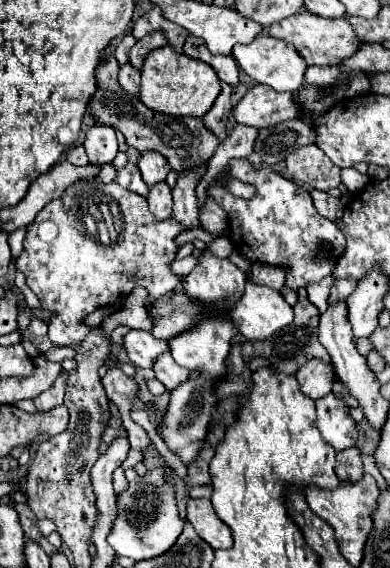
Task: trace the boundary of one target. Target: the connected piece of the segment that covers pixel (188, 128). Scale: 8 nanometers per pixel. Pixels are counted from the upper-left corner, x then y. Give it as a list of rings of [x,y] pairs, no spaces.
[[[103,50],[95,72],[97,92],[93,94],[87,106],[95,124],[117,128],[125,136],[125,142],[137,150],[161,152],[169,160],[171,168],[175,168],[177,172],[203,164],[213,156],[215,148],[219,146],[219,138],[203,124],[203,118],[169,118],[169,114],[159,114],[145,108],[139,98],[133,98],[131,94],[125,94],[125,90],[121,90],[117,82],[117,72],[119,72],[117,58],[111,52]]]

